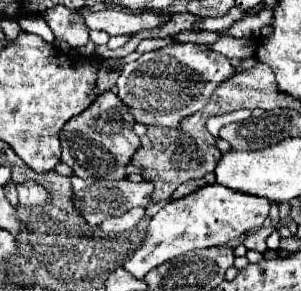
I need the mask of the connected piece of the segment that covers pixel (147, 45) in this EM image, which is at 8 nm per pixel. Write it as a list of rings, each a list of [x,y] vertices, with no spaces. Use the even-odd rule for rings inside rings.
[[[165,37],[165,39],[143,39],[137,47],[137,53],[147,53],[147,51],[155,51],[159,47],[165,47],[165,45],[171,45],[175,43],[173,37]]]

